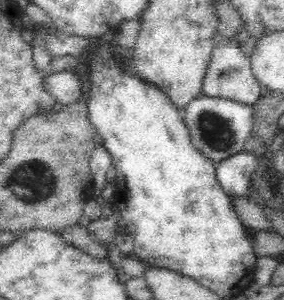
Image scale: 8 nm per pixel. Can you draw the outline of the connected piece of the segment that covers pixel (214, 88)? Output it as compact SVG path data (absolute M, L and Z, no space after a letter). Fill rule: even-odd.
M219 38L214 41L214 49L209 67L203 78L202 94L215 98L234 100L254 107L261 97L261 84L256 80L252 68L251 58L239 46L239 40Z

